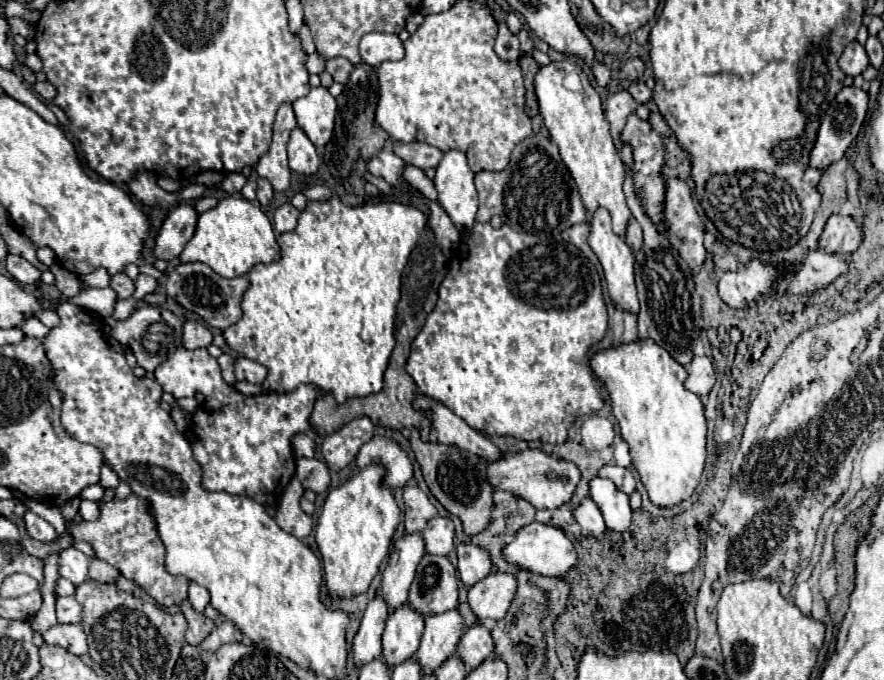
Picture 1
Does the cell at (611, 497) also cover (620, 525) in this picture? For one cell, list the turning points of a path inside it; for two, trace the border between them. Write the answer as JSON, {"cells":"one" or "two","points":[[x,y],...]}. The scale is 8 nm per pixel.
{"cells":"one","points":[[614,513]]}

